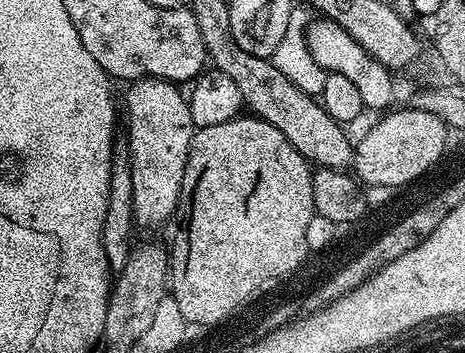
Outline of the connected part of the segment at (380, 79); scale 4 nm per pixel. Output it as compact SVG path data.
M318 17L315 23L313 20L306 28L306 44L314 60L327 73L340 73L340 77L348 77L348 81L352 81L356 89L360 89L360 97L364 100L367 112L382 113L393 104L390 102L394 99L395 76L390 68L376 61L376 57L372 57L357 41L348 37L348 33L340 25L328 18Z

